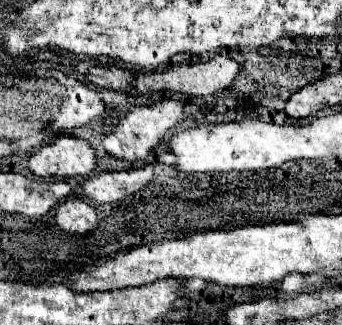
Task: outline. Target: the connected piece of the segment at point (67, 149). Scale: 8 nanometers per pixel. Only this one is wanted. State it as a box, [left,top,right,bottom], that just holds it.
[28,136,96,178]

